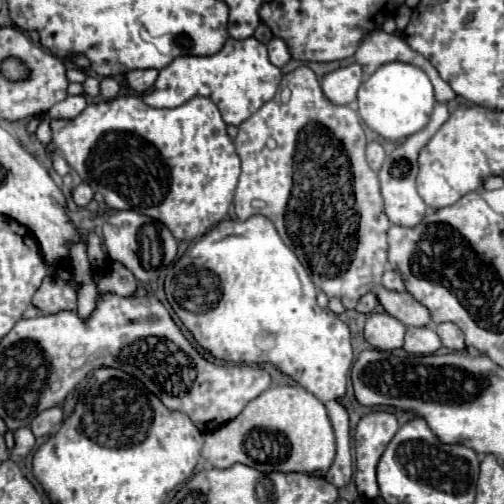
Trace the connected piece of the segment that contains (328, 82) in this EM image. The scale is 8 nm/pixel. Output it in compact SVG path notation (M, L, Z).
M352 63L348 67L324 75L322 91L330 103L348 105L356 99L360 83L362 83L362 67L358 63Z

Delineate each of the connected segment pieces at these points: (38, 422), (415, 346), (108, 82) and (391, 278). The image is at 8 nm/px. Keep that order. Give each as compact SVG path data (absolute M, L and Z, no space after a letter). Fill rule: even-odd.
M52 407L48 411L42 411L40 415L36 415L36 419L32 421L32 433L36 437L44 437L48 433L52 433L52 429L62 421L62 407Z
M408 327L404 337L404 351L412 355L430 355L440 349L440 337L436 335L434 327Z
M104 77L100 81L100 93L102 93L104 99L114 99L120 93L120 83L116 79L112 79L112 77Z
M392 269L382 275L382 285L384 285L386 289L390 289L390 291L404 291L404 281L402 281L402 277L400 277L396 271L392 271Z

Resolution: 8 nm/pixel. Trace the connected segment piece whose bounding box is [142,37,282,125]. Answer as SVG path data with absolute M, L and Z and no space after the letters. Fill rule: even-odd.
M254 37L244 41L228 39L216 55L176 57L168 67L160 69L156 83L142 95L142 101L150 107L178 107L192 97L210 97L222 113L228 125L240 125L254 115L264 103L274 99L282 73L268 61L266 45Z

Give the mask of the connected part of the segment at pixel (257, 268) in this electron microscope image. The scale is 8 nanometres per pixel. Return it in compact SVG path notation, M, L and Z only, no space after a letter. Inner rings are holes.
M254 215L248 221L220 221L214 229L204 233L180 261L174 263L166 275L164 289L174 313L194 335L198 345L212 357L234 365L272 363L280 373L292 377L298 385L314 393L324 403L338 445L336 459L326 479L334 487L346 487L353 474L348 409L342 403L342 397L346 395L348 373L354 363L350 329L336 313L322 309L316 303L318 291L312 279L304 271L298 257L284 245L274 223L262 215Z

